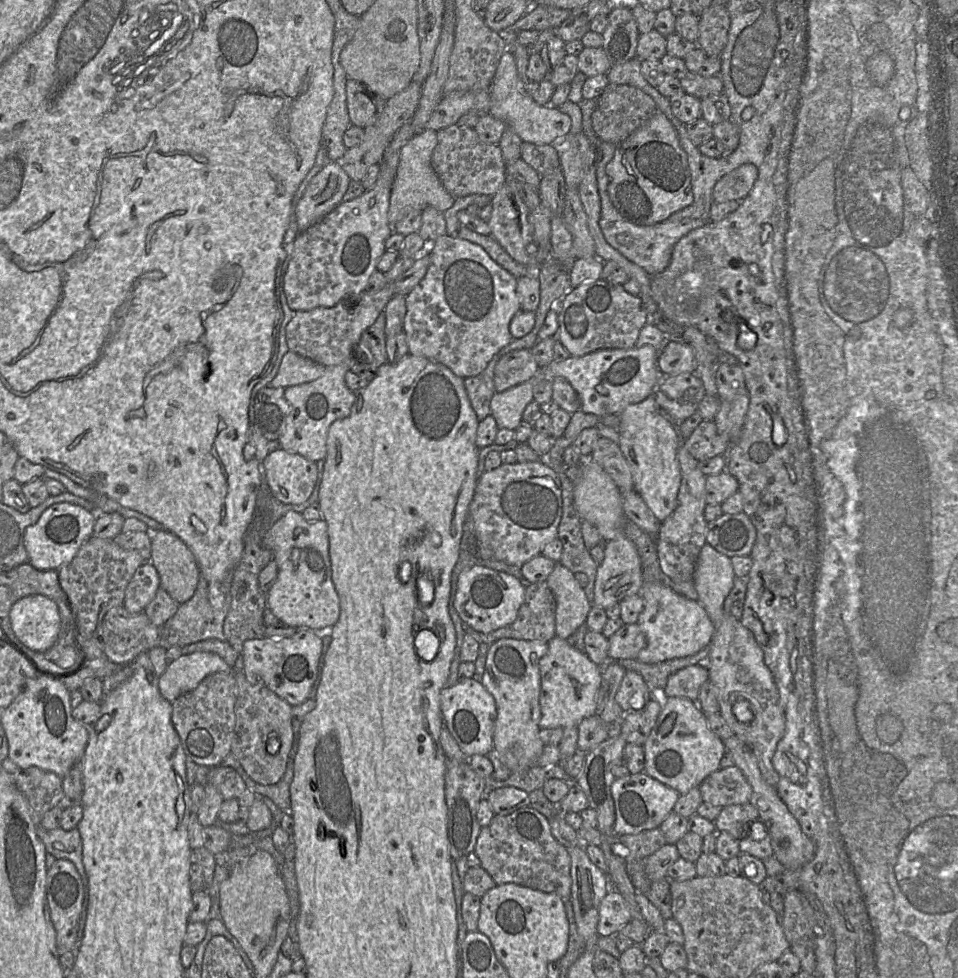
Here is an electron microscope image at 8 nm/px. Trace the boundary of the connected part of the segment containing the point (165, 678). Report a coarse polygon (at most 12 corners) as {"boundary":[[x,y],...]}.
{"boundary":[[215,653],[182,655],[159,677],[172,704],[204,678],[232,668]]}

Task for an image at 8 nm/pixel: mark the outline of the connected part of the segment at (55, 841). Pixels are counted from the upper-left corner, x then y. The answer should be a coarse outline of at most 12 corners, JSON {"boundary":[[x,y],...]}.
{"boundary":[[76,828],[36,831],[48,854],[67,859],[81,877],[86,896],[88,877],[82,862],[82,841]]}

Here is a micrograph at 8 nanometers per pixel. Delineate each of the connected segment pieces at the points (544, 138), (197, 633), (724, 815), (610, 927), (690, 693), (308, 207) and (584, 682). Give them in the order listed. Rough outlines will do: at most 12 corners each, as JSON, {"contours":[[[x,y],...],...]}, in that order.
{"contours":[[[514,55],[500,58],[489,114],[523,142],[557,145],[571,118],[539,105]],[[199,571],[193,597],[160,627],[168,650],[226,641],[232,574],[208,584]],[[751,802],[724,806],[716,831],[739,841],[759,820]],[[624,897],[600,904],[598,933],[613,936],[632,919]],[[704,664],[687,666],[668,678],[662,698],[695,701],[709,678]],[[340,162],[322,168],[295,207],[299,233],[342,202]],[[553,637],[539,660],[540,729],[596,714],[599,666]]]}

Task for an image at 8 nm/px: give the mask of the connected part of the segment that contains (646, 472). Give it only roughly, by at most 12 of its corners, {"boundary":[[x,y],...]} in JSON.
{"boundary":[[655,393],[619,414],[634,490],[662,522],[681,484],[677,424]]}

